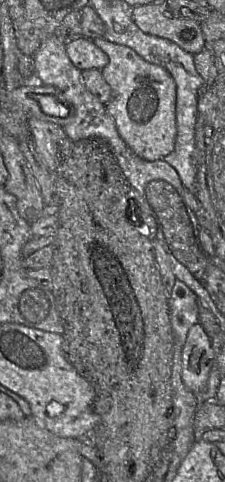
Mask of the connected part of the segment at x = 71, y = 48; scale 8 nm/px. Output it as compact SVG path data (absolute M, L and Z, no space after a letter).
M79 37L65 44L66 53L75 67L79 70L102 70L109 58L94 41L87 37Z

